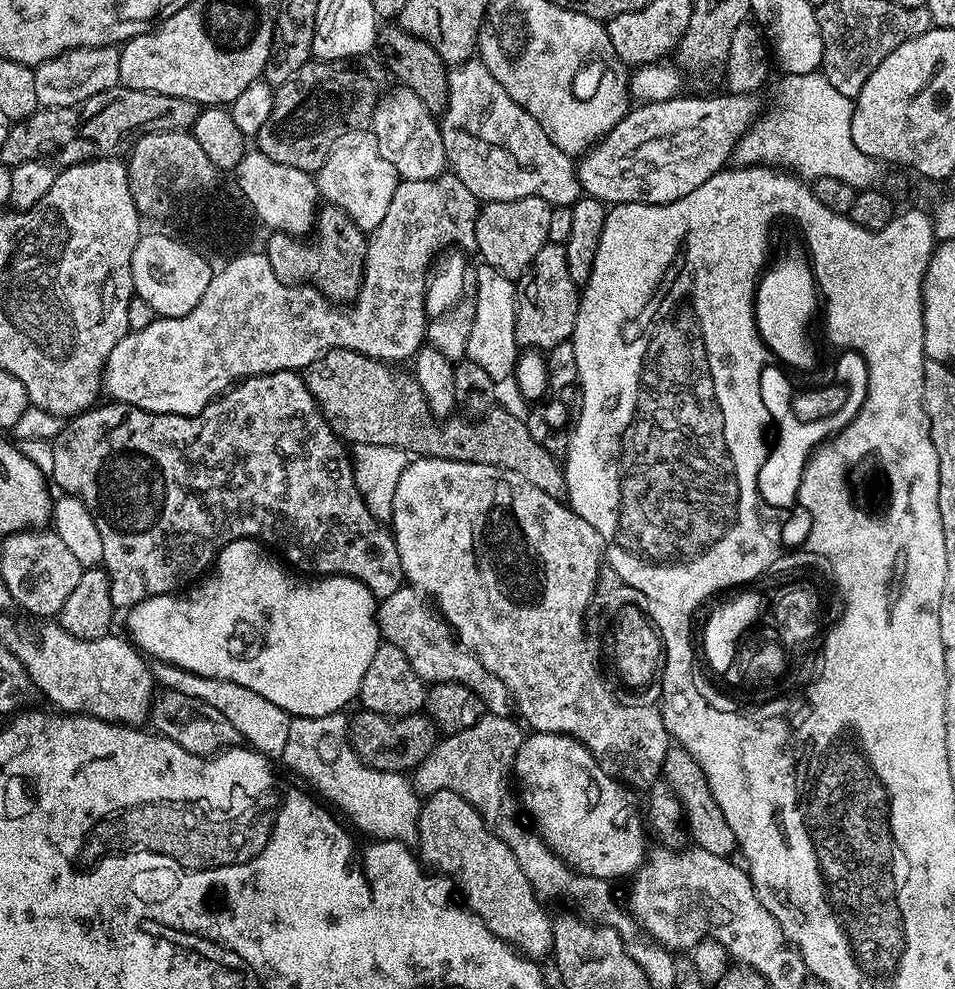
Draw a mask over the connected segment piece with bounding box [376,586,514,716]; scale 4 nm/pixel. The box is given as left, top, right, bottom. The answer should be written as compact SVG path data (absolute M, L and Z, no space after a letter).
M405 586L394 594L383 597L376 610L376 622L380 626L381 637L406 654L410 666L414 666L421 680L429 685L458 682L474 690L474 694L480 696L480 701L491 715L513 715L512 692L506 682L502 682L498 674L490 674L490 670L486 670L486 666L478 662L474 653L456 639L452 629L448 627L448 621L440 615L425 592Z

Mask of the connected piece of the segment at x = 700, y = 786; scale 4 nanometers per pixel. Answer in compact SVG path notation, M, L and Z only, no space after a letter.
M672 746L669 747L664 759L662 776L667 783L672 785L672 789L680 797L680 803L684 806L684 823L690 840L692 836L691 843L702 850L710 850L710 854L731 857L737 851L738 841L734 830L730 830L730 826L722 814L722 806L718 806L718 802L714 798L710 782L702 770L702 766L698 766L696 759L685 748Z

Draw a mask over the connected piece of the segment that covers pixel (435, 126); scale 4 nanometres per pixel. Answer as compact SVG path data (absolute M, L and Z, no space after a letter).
M396 86L392 96L385 94L380 97L372 115L371 129L378 138L378 146L382 155L394 166L400 180L432 180L436 176L445 175L448 168L448 155L442 142L442 134L437 117L414 94L414 90Z

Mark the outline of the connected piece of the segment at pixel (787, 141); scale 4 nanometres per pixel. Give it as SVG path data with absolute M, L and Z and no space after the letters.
M817 70L810 74L781 75L776 96L780 105L763 113L738 142L734 160L740 166L775 166L791 170L811 182L822 178L842 178L857 190L873 187L880 176L881 161L870 158L854 146L850 136L853 97L834 90Z

